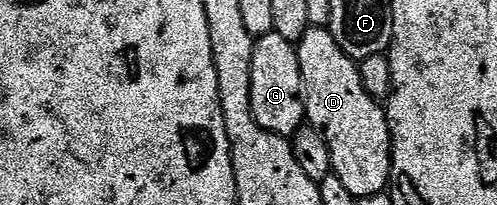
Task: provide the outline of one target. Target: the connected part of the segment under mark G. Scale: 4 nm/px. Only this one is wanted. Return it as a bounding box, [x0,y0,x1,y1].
[251,33,306,137]

